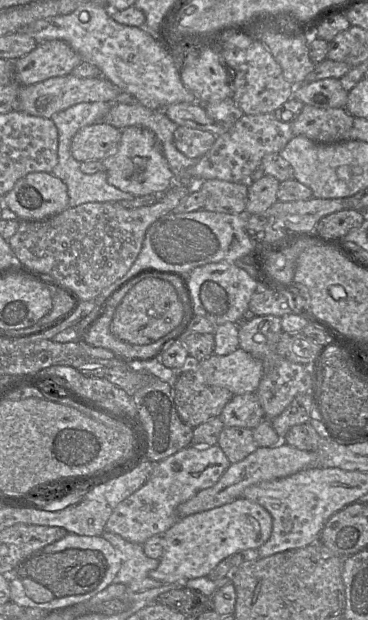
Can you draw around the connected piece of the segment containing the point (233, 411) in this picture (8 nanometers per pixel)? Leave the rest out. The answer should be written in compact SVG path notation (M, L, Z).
M255 392L234 395L223 408L220 418L224 427L253 429L265 420L265 413Z

